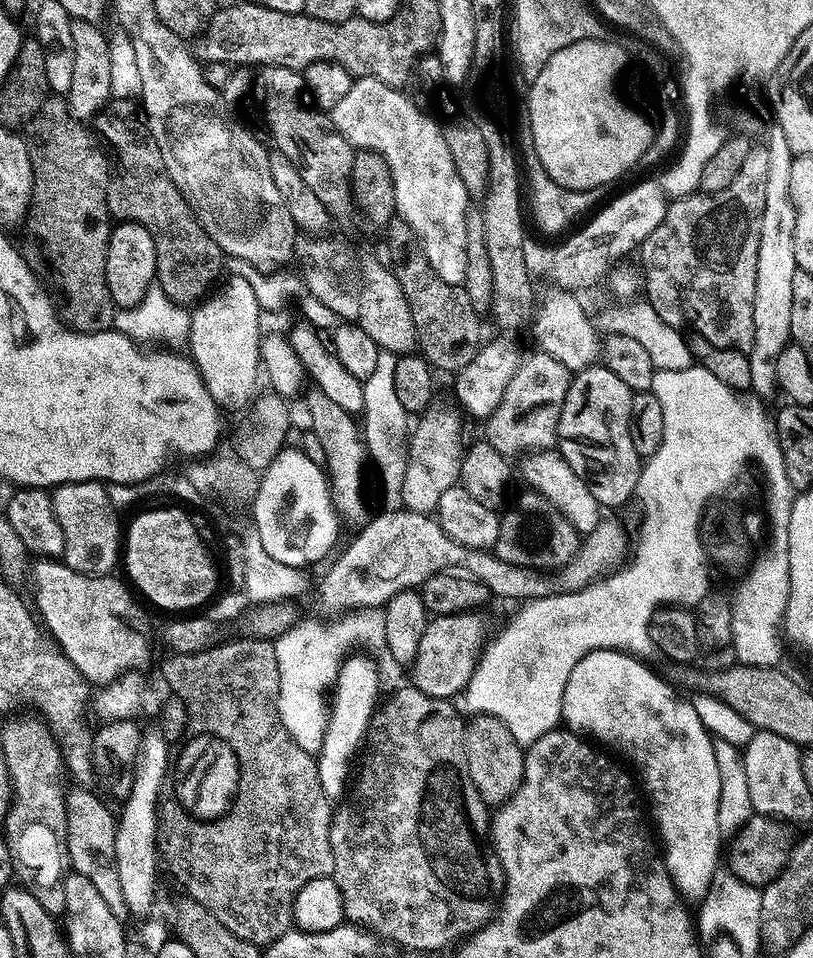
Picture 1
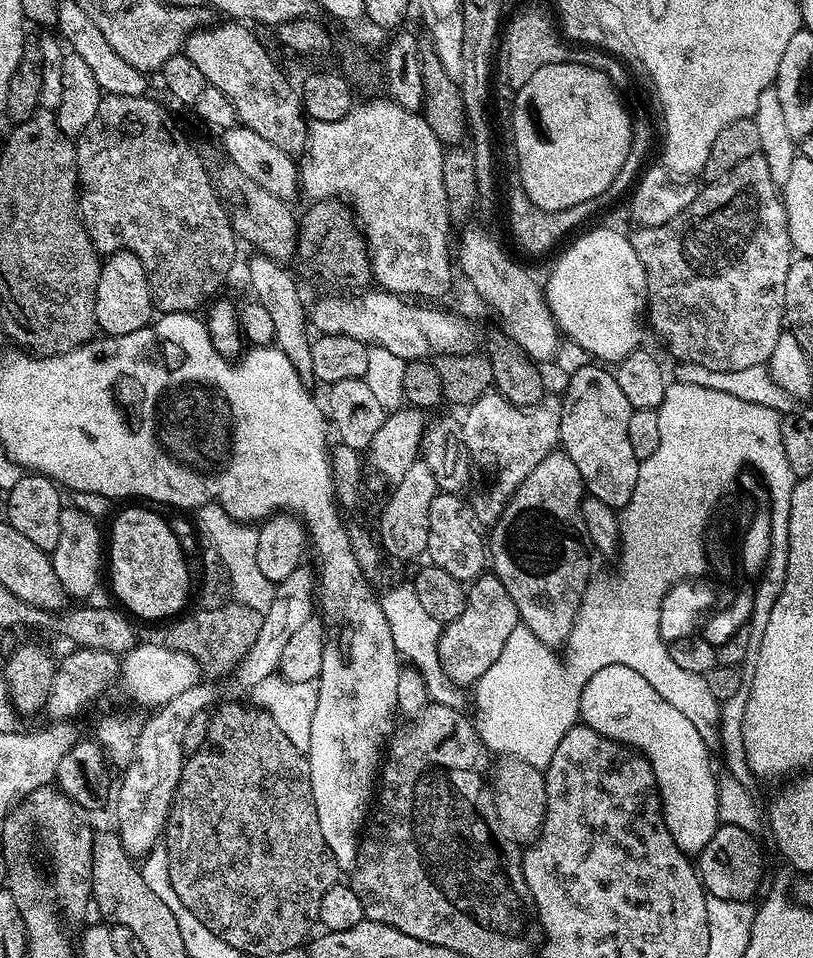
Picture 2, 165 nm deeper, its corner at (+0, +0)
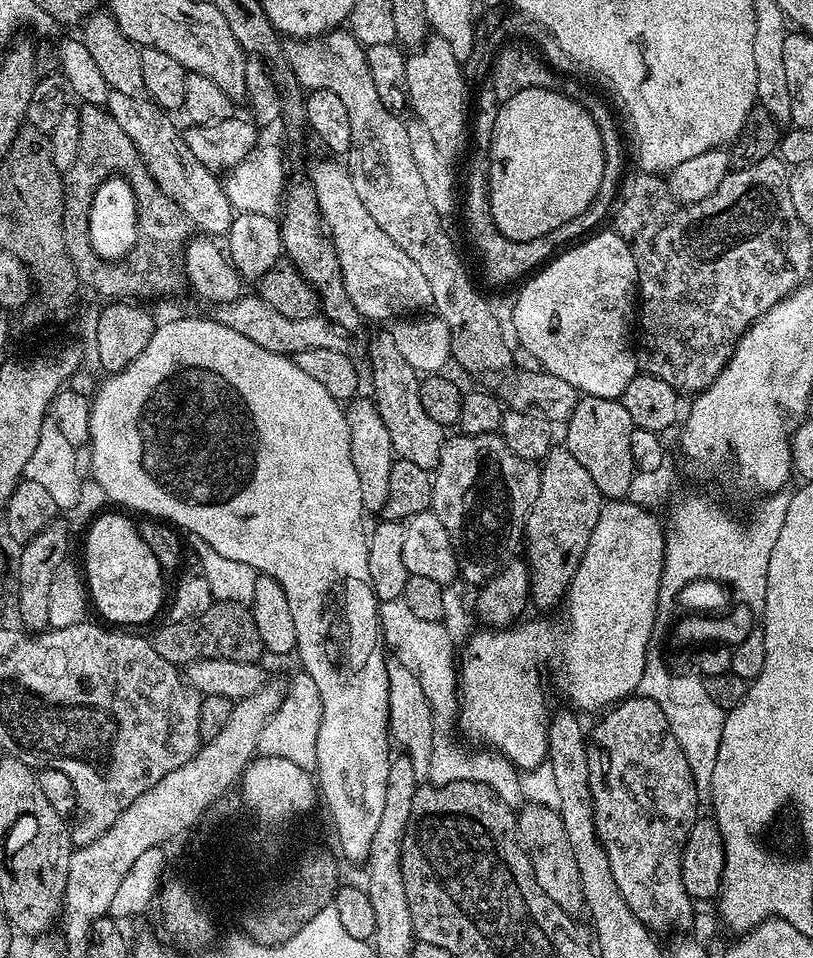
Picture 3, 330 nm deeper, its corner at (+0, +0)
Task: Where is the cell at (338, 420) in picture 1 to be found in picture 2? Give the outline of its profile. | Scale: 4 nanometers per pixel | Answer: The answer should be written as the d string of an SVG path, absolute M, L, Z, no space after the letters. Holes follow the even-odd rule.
M253 254L248 260L248 284L252 287L255 303L266 306L270 310L270 319L274 321L274 344L290 358L290 366L298 370L298 374L306 382L314 377L311 348L313 341L308 336L309 325L306 323L306 304L300 301L300 288L296 280L287 272L285 265L272 257ZM304 312L304 316L303 316ZM305 324L305 325L304 325Z

